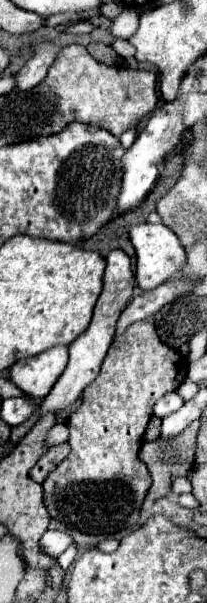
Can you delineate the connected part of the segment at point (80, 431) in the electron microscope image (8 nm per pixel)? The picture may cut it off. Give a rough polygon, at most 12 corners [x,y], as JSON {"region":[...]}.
{"region":[[149,319],[115,335],[43,481],[53,519],[137,525],[137,457],[187,359]]}

